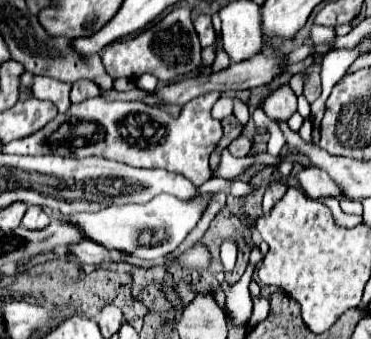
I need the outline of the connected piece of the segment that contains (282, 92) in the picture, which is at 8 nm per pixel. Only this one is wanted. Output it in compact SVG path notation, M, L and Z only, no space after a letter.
M284 83L284 85L272 89L270 95L266 97L262 109L274 121L288 121L290 115L296 111L296 95L294 95L292 87L288 83Z

